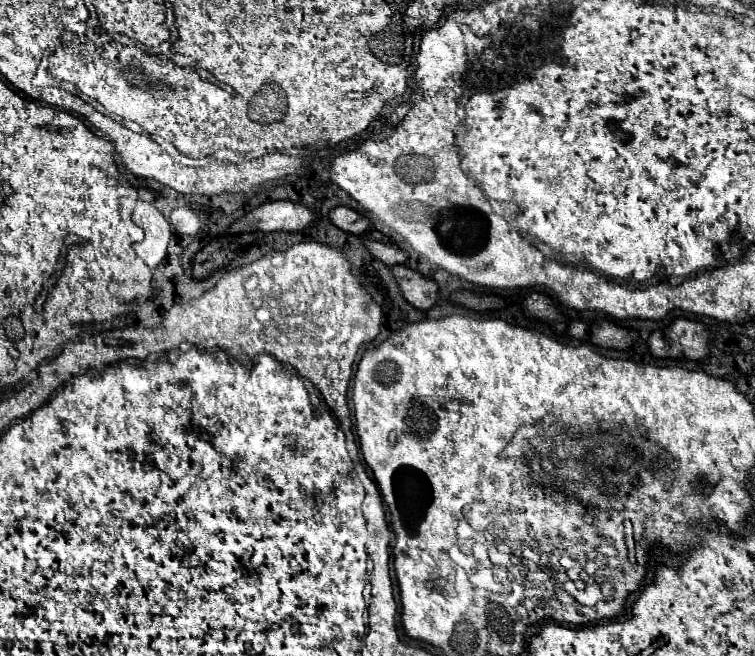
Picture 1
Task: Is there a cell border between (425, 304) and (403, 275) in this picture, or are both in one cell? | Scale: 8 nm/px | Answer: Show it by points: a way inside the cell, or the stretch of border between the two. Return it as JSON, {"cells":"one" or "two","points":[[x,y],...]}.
{"cells":"one","points":[[423,301],[415,278]]}

